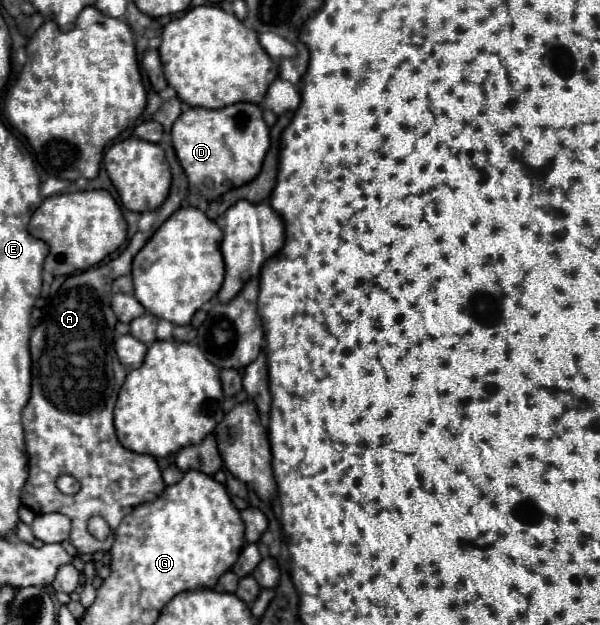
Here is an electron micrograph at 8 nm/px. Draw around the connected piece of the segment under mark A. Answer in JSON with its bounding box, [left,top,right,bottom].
[21,231,165,553]

